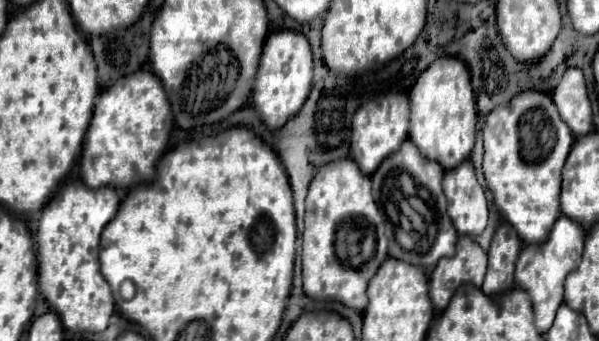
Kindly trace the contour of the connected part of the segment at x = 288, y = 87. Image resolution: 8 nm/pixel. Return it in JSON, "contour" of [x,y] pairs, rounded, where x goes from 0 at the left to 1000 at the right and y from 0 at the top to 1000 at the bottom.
{"contour":[[[482,85],[449,103],[422,255],[422,314],[432,320],[436,349],[446,361],[449,378],[476,367],[476,355],[503,320],[509,284],[516,279],[519,232],[523,232],[523,161],[513,109],[506,97]]]}

